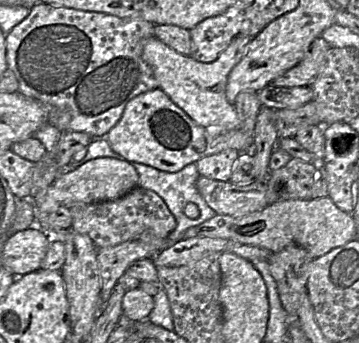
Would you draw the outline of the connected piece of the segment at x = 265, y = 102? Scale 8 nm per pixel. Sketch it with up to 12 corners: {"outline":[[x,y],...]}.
{"outline":[[265,86],[257,95],[274,110],[297,108],[314,97],[311,86]]}

